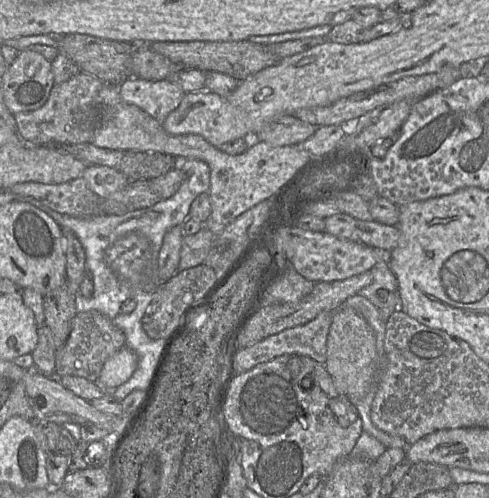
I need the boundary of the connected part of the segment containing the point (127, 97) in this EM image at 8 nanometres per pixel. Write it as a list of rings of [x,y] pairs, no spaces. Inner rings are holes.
[[[131,77],[118,87],[121,99],[162,123],[181,103],[184,92],[168,80],[151,81]]]

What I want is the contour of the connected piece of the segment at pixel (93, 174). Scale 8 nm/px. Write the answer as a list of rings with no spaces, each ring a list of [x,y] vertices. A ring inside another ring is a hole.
[[[89,165],[82,173],[88,187],[101,198],[108,198],[123,189],[130,180],[118,170],[100,165]]]

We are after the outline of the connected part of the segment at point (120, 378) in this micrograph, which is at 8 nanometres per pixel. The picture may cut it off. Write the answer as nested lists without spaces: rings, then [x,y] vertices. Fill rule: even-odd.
[[[124,346],[105,362],[96,382],[105,390],[114,390],[132,376],[137,365],[137,354]]]

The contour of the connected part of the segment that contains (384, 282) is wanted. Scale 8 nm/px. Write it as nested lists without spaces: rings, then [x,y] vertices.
[[[374,248],[377,263],[370,269],[373,280],[358,294],[367,298],[378,309],[394,306],[400,307],[398,280],[389,265],[389,252]]]

